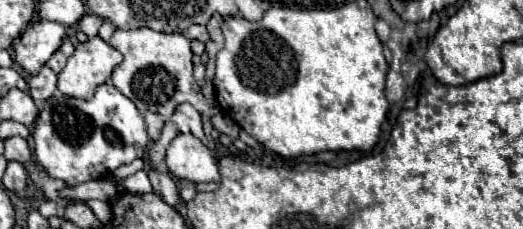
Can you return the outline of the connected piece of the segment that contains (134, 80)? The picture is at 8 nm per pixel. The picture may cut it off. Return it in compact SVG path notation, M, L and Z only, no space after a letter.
M139 27L131 31L117 29L109 43L123 55L123 61L119 63L119 67L115 67L111 75L111 83L135 103L139 113L153 111L171 117L175 107L185 101L209 119L221 111L221 107L213 99L207 99L203 95L201 87L193 79L193 51L185 35L159 33L149 27Z

